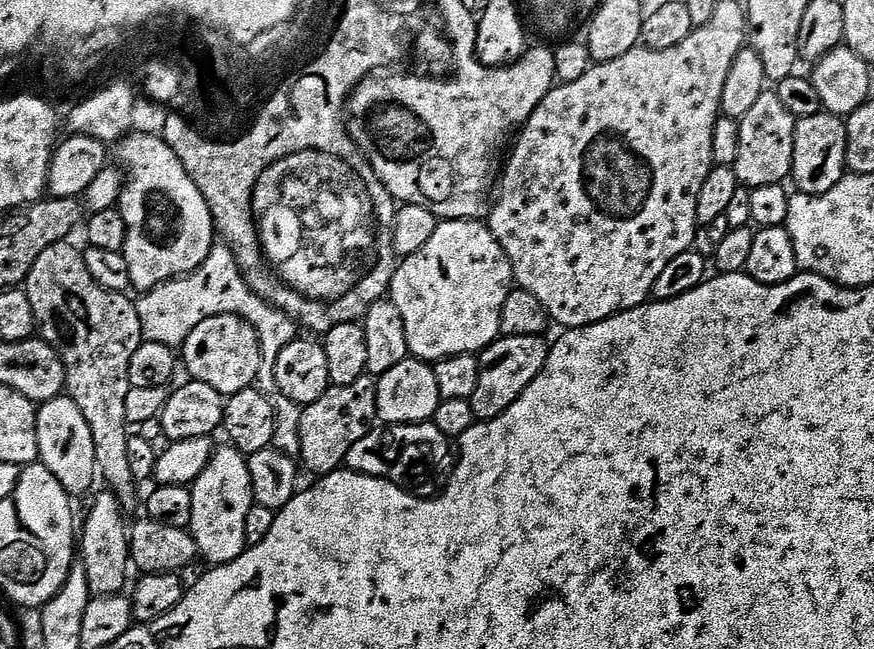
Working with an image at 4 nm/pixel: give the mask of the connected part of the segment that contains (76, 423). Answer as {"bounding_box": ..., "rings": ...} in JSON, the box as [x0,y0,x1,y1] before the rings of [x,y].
{"bounding_box":[36,394,98,498],"rings":[[[61,394],[55,396],[52,400],[43,401],[36,409],[36,429],[38,430],[38,450],[40,451],[39,463],[46,466],[46,470],[50,470],[50,474],[54,474],[54,478],[58,478],[58,482],[62,482],[62,486],[68,491],[69,496],[79,498],[84,496],[88,491],[93,491],[92,483],[95,482],[96,476],[98,480],[98,465],[96,462],[96,447],[94,446],[94,434],[90,434],[90,422],[86,422],[86,417],[82,414],[82,410],[78,410],[78,406],[72,401],[71,396]]]}

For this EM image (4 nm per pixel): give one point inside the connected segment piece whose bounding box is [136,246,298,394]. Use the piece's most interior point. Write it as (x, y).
(169, 313)

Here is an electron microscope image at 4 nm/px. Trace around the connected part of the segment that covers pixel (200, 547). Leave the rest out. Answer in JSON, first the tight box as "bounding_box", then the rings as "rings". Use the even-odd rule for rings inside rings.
{"bounding_box":[190,446,254,565],"rings":[[[233,446],[217,447],[206,470],[202,470],[199,478],[190,485],[194,498],[190,531],[197,553],[209,565],[234,562],[249,547],[246,538],[246,514],[250,514],[254,501],[248,459],[249,457]]]}

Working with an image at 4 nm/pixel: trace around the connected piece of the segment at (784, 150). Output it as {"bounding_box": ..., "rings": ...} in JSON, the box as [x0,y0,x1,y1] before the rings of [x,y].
{"bounding_box":[735,90,797,189],"rings":[[[765,90],[754,102],[751,110],[739,117],[738,158],[735,162],[736,178],[743,187],[756,189],[771,184],[783,185],[792,175],[794,162],[794,130],[797,117],[784,105],[780,96]]]}

